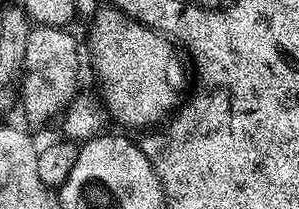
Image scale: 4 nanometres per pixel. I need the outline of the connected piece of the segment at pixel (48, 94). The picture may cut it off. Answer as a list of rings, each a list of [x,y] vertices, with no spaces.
[[[46,24],[32,26],[29,30],[22,83],[18,92],[22,104],[24,100],[24,112],[32,124],[44,124],[51,116],[57,117],[77,95],[80,54],[76,50],[75,38],[68,31],[67,27],[55,28]]]

